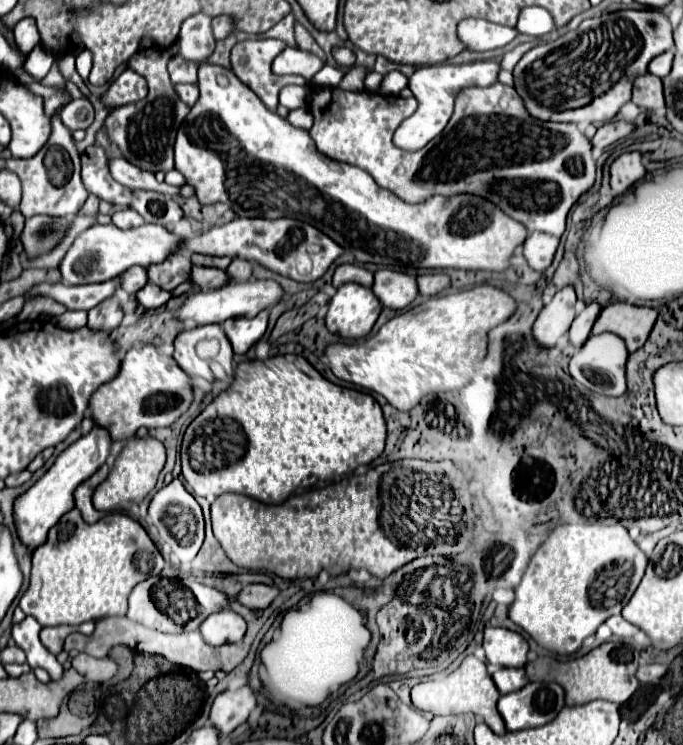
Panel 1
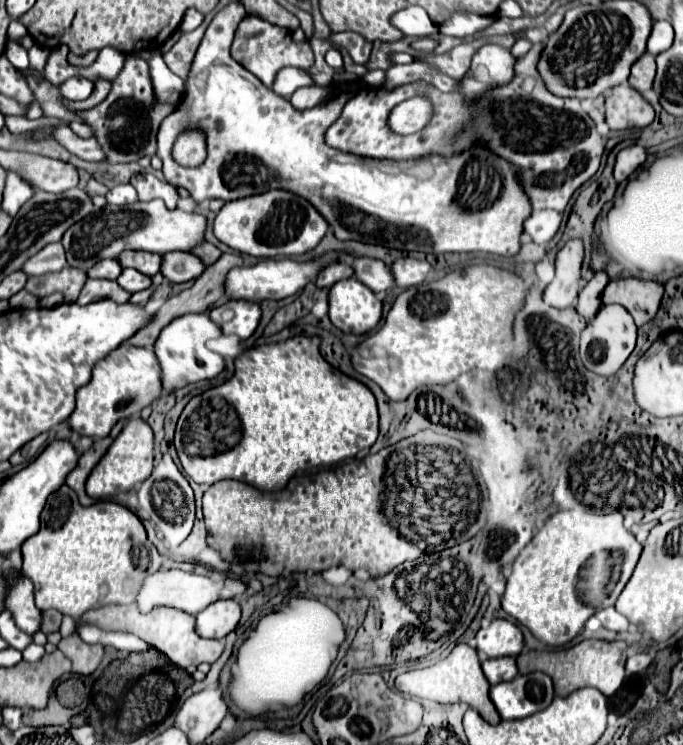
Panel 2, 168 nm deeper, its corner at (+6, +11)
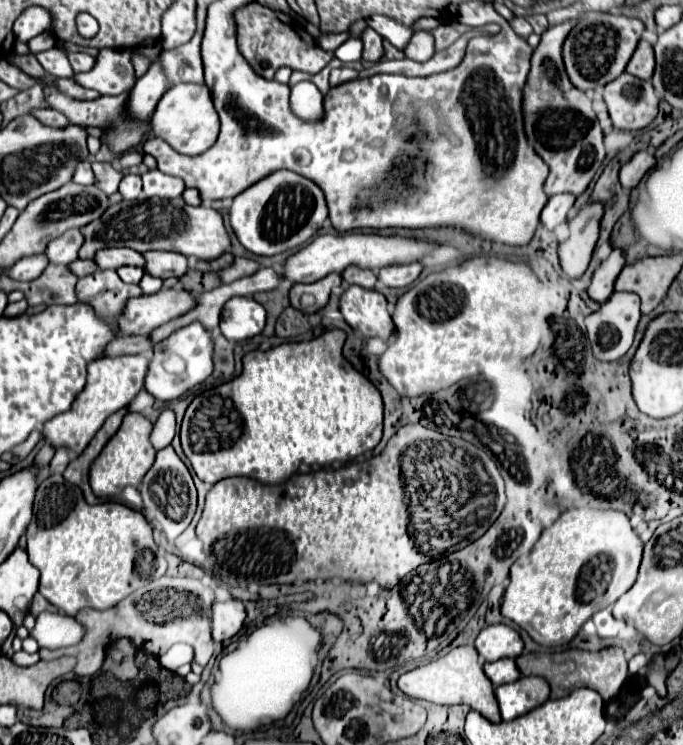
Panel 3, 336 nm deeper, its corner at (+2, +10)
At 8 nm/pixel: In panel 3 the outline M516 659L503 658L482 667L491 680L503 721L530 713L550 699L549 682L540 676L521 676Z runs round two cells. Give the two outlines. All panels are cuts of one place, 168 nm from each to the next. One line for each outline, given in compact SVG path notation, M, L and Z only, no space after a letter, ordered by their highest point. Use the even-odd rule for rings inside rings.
M503 658L492 663L485 663L482 666L485 675L491 680L494 688L497 688L499 685L512 683L517 681L519 677L522 677L517 665L515 665L515 660L513 658Z
M522 676L509 684L494 688L503 721L530 713L550 699L549 682L540 676Z

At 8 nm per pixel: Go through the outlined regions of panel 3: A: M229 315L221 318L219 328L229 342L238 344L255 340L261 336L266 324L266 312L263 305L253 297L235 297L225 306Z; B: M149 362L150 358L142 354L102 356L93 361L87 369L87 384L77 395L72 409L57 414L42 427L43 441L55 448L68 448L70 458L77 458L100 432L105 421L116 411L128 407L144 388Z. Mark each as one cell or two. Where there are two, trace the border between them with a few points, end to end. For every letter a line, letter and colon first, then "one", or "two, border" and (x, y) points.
A: one
B: one

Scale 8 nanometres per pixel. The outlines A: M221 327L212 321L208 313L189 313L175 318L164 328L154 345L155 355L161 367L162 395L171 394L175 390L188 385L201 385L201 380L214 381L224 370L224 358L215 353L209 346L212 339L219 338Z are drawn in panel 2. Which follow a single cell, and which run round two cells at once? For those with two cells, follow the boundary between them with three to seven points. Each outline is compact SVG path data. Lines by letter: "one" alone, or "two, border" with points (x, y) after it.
A: one

